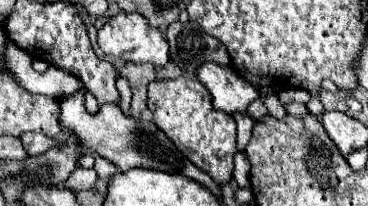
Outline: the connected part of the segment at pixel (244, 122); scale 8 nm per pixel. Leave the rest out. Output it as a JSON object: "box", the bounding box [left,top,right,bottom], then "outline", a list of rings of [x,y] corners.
{"box":[234,114,254,152],"outline":[[[240,114],[240,118],[234,118],[234,120],[238,124],[238,152],[244,152],[244,148],[250,142],[250,136],[252,136],[254,122],[248,114]]]}

